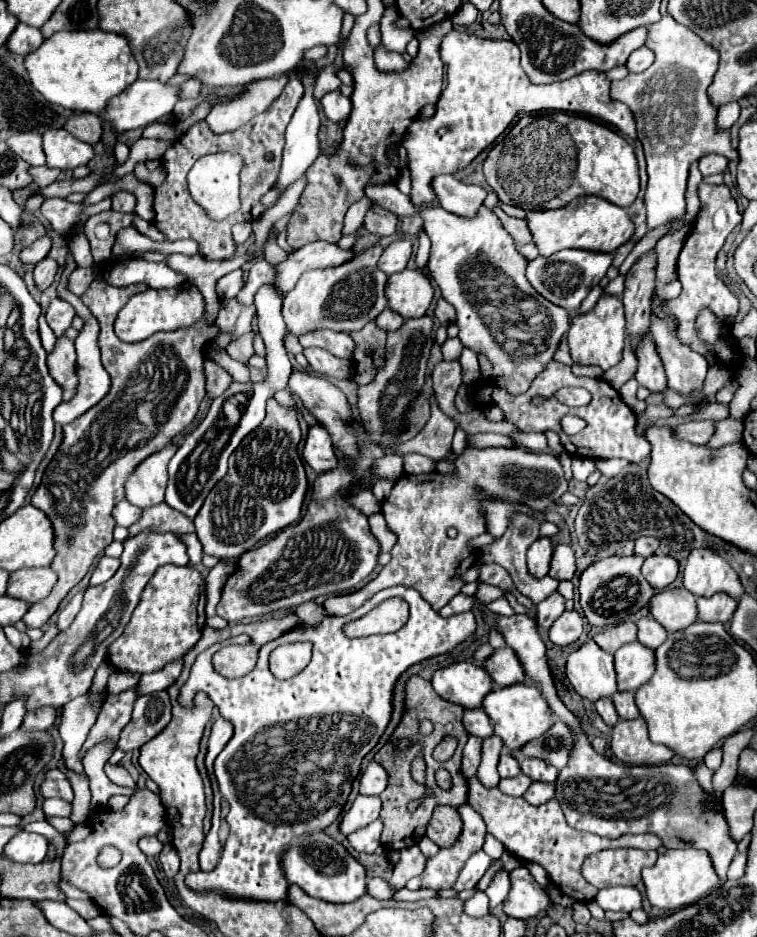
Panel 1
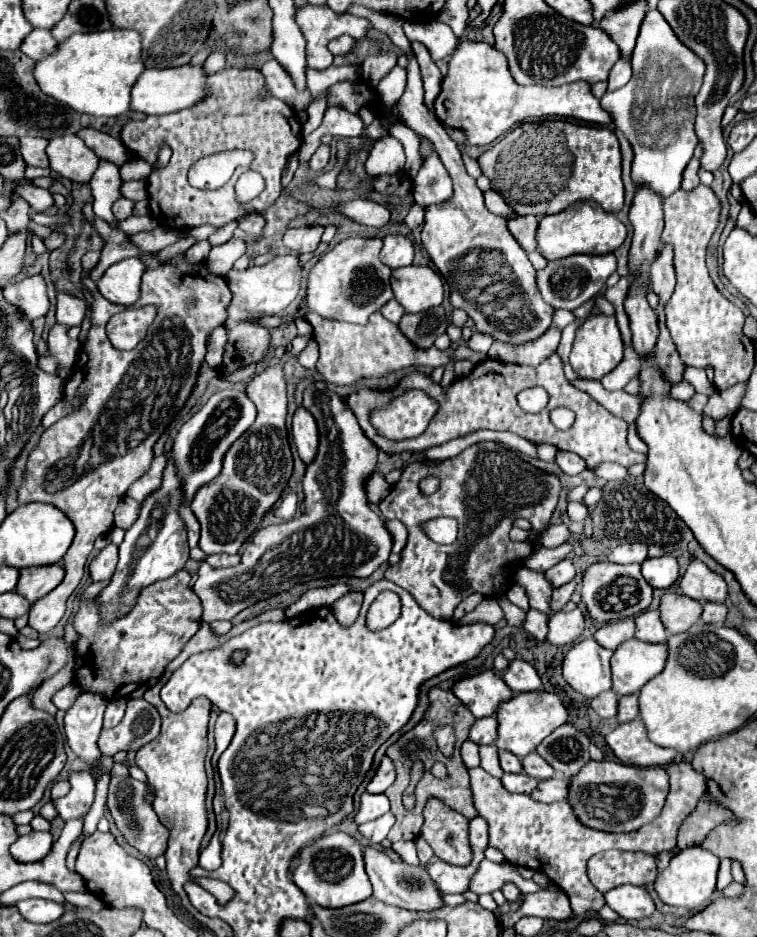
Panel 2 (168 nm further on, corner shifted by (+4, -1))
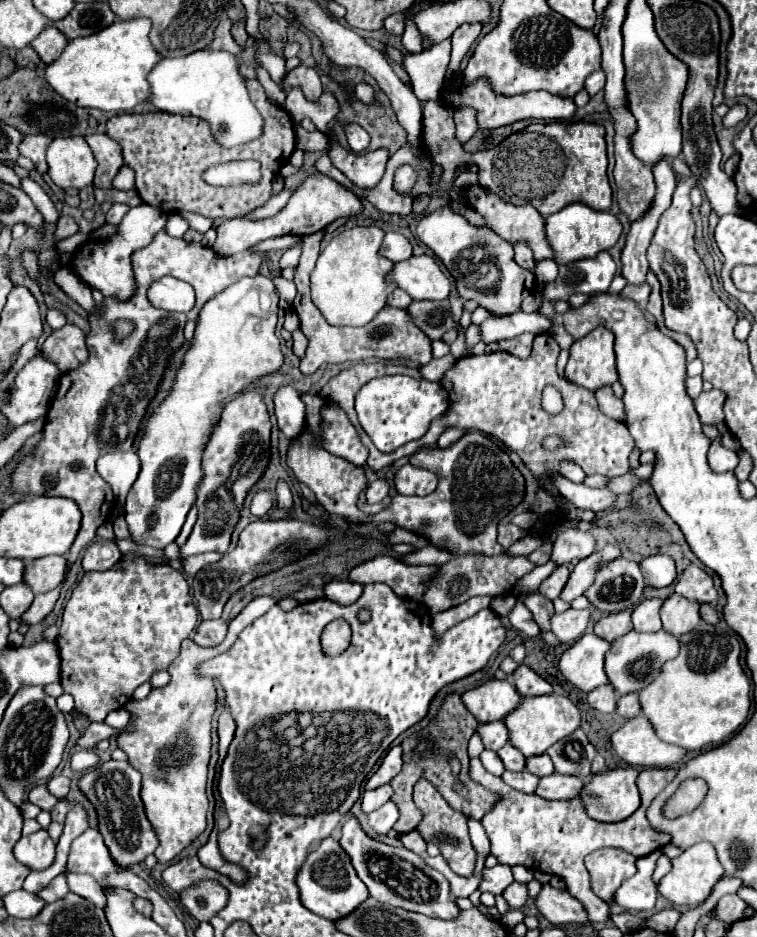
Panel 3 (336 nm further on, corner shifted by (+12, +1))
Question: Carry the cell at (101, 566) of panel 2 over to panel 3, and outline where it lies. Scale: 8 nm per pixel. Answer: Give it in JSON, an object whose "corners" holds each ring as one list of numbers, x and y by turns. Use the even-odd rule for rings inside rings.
{"corners":[[98,540,86,548,82,568,86,572,108,570,108,568,112,568,112,564,116,564,120,560,120,556,122,556,122,552,114,540]]}

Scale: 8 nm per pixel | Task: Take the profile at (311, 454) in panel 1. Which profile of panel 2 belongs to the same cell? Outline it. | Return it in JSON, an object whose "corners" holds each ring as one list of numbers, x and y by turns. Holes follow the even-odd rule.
{"corners":[[302,406,294,412,292,434,294,434,294,442,296,442,302,462,304,464,312,462,312,458,316,458,316,450,318,450,318,426,316,426,312,414,308,410,304,410]]}

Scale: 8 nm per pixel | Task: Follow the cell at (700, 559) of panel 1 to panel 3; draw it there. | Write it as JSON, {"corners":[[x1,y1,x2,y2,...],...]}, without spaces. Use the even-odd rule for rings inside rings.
{"corners":[[690,564,680,580,676,582,676,594,680,596,686,596,688,600,694,600,694,602,710,602,714,604,718,600,718,592,714,588,714,582,710,578,710,574,706,574,702,568]]}

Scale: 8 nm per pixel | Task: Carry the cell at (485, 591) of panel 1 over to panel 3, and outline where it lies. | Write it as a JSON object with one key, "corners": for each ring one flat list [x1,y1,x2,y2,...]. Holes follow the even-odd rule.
{"corners":[[518,602,518,604,516,604,516,608,510,612,508,620,510,620,512,628,514,628,514,630,518,630,518,632,522,632,524,636,530,636,530,638,532,638,532,636,538,636,538,634,540,634,538,624,532,620,530,610,528,610,522,602]]}

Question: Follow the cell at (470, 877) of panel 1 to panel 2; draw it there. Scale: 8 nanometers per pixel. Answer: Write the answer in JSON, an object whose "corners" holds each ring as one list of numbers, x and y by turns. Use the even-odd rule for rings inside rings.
{"corners":[[482,860,476,874,472,876,470,882,470,890,476,894,490,894,494,890,500,890,504,882,514,882,520,892,528,894,528,892,538,892,538,890,546,890,546,886,538,886,532,880,522,880,518,874,518,868,514,864,494,864,490,860]]}

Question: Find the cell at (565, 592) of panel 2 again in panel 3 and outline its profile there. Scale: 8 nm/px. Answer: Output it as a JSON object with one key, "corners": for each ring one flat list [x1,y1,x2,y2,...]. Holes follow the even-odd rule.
{"corners":[[606,546,606,548,600,548,596,550,592,556,580,560,574,568,574,572,570,574,570,580,566,584,566,588,562,590,560,598,566,600,566,602,572,602,576,600,578,596,582,596,586,592,586,588,592,584,596,572,600,570,602,564,614,560,620,556,620,548,618,546]]}

